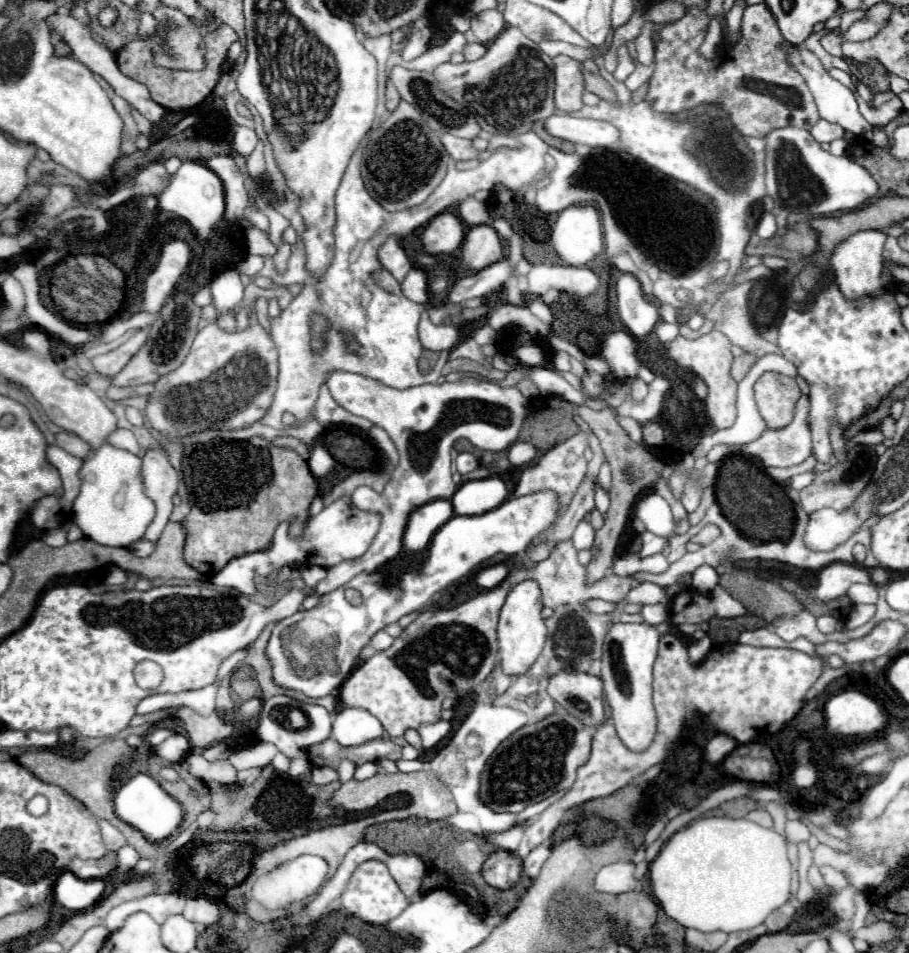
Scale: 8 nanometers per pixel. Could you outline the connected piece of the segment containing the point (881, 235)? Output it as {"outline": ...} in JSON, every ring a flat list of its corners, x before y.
{"outline":[[861,230,861,232,847,236,843,242,839,242,835,246,831,260,829,260,829,268,831,268,833,280,837,282,837,286,845,294,845,298,863,298,865,294,881,294,885,238,887,238,887,234,883,230]]}

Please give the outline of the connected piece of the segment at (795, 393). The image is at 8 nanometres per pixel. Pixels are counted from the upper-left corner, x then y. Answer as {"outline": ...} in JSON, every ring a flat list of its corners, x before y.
{"outline":[[765,372,755,382,755,390,759,390,759,410,769,428,787,426,793,420,793,406,801,396,793,378,777,372]]}

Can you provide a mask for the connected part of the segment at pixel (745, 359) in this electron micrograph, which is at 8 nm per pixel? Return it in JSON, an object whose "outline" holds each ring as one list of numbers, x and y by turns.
{"outline":[[743,352,739,358,735,358,733,362,733,368,731,368,731,374,737,382,741,382,745,378,745,374,751,370,751,366,757,362,757,356,751,354,751,352]]}

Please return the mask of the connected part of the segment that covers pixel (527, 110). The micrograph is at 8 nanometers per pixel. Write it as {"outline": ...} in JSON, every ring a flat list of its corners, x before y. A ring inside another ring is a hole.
{"outline":[[505,28,505,32,489,44,483,58,457,66,445,62,433,70,433,76,445,96,473,112,481,130,491,134,503,132,507,136,519,136,529,132,533,122,545,120,555,112,553,62,547,54,539,52,539,46,519,28]]}

